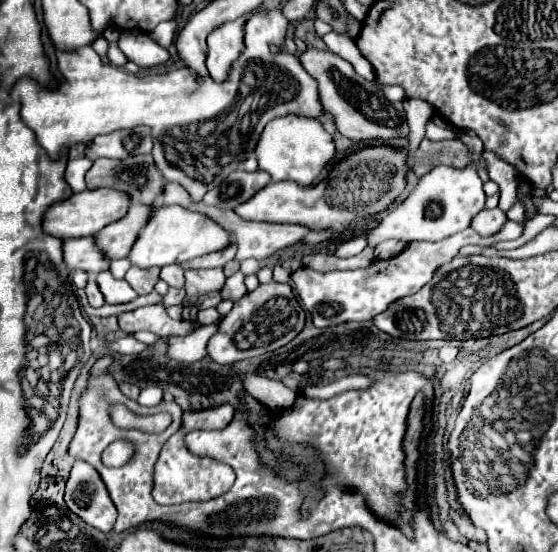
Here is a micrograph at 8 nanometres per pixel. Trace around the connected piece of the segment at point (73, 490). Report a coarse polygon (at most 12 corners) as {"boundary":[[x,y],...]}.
{"boundary":[[81,459],[65,487],[67,507],[109,533],[117,511],[101,475]]}

